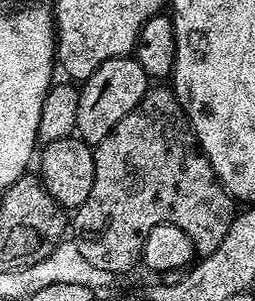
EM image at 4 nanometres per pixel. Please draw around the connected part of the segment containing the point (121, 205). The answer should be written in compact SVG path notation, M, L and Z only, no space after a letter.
M151 89L104 140L97 142L93 151L96 176L92 176L92 192L88 192L88 200L73 211L74 218L72 214L73 245L92 268L100 268L111 276L128 273L142 262L144 240L148 232L160 224L172 224L184 231L188 240L192 240L195 255L205 256L220 248L224 236L228 236L228 228L232 228L236 202L222 187L206 153L198 145L198 137L190 129L190 121L173 89Z

